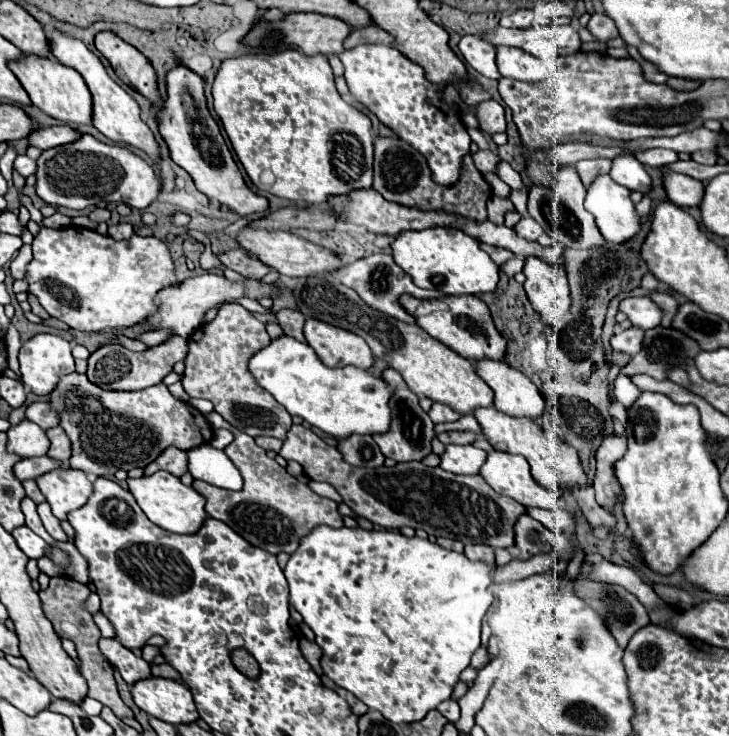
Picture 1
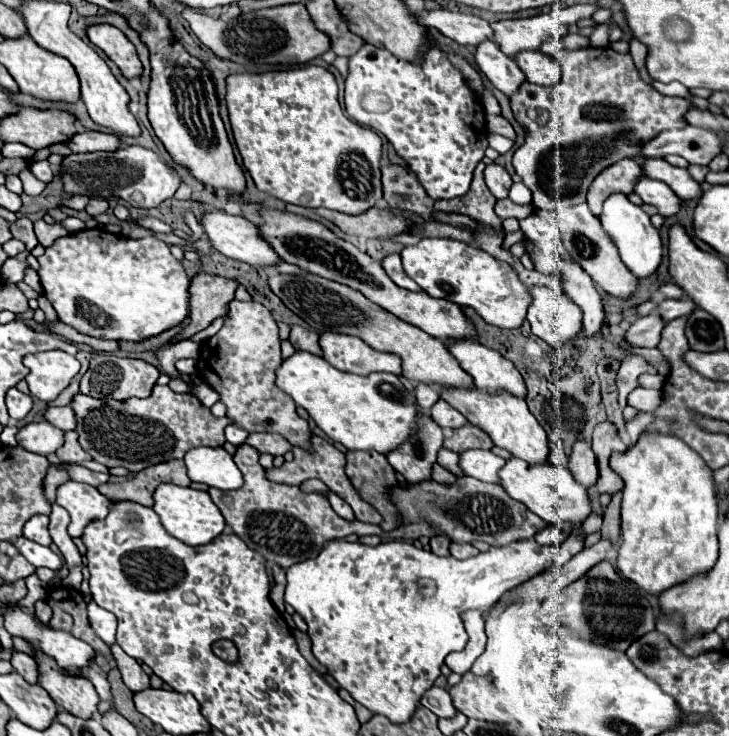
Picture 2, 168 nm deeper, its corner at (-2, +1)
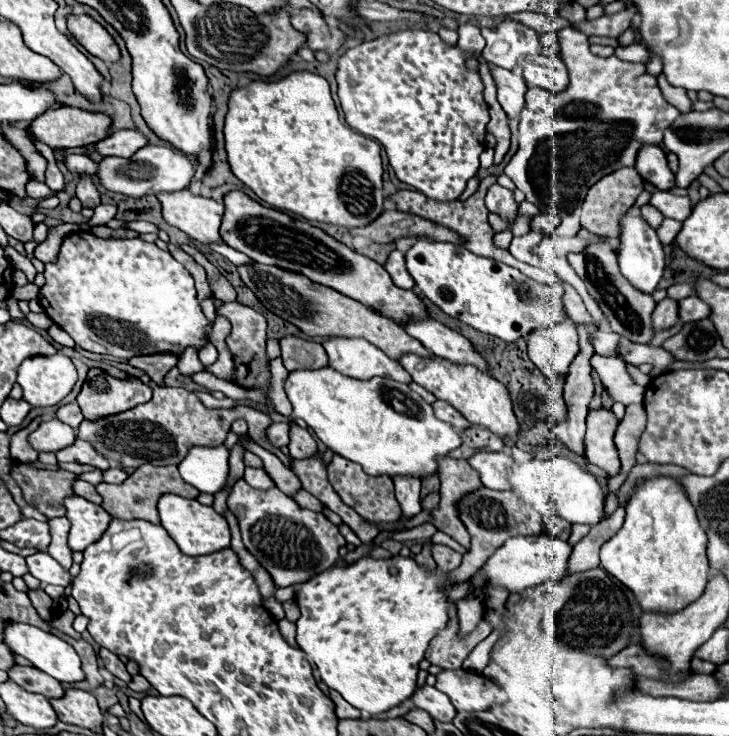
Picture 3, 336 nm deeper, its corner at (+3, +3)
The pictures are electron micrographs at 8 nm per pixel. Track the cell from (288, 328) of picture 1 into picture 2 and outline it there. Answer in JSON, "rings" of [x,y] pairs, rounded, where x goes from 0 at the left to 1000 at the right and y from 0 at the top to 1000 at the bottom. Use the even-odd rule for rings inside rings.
{"rings":[[[401,443],[398,465],[406,476],[417,476],[417,478],[425,478],[431,484],[442,484],[442,473],[436,467],[436,454],[428,448],[420,448],[414,443]]]}

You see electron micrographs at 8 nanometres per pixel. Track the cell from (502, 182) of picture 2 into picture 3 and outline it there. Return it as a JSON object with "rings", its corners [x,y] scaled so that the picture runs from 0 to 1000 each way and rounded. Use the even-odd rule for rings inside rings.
{"rings":[[[676,250],[671,258],[668,258],[668,266],[665,266],[665,277],[674,288],[682,288],[687,293],[693,293],[698,302],[706,296],[709,291],[709,274],[704,272],[704,261],[684,253],[684,250]]]}

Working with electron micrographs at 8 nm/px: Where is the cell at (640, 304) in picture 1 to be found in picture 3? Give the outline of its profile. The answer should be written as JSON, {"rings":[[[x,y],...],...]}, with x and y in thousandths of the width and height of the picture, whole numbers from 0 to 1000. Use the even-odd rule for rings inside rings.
{"rings":[[[953,399],[942,402],[931,410],[931,435],[934,438],[956,438],[973,429],[973,416],[967,410],[962,410]]]}

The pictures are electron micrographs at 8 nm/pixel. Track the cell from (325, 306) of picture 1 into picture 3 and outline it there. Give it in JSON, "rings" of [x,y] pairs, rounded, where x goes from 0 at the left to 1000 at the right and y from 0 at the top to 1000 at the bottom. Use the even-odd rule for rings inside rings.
{"rings":[[[342,359],[328,361],[331,380],[350,397],[350,402],[361,410],[366,421],[385,429],[388,435],[396,435],[407,446],[413,446],[421,457],[473,457],[473,459],[501,459],[503,465],[523,473],[534,486],[547,489],[556,481],[572,481],[578,486],[597,486],[594,478],[588,478],[575,462],[561,457],[553,443],[539,438],[536,432],[528,432],[495,410],[471,402],[468,397],[427,383],[421,375],[388,367],[383,361],[361,361],[361,359]]]}

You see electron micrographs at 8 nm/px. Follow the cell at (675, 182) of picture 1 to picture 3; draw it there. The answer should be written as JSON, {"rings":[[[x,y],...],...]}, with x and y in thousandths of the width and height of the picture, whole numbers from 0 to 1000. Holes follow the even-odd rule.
{"rings":[[[882,198],[874,209],[871,231],[885,247],[893,247],[904,258],[926,255],[926,236],[915,223],[912,204],[907,198]]]}

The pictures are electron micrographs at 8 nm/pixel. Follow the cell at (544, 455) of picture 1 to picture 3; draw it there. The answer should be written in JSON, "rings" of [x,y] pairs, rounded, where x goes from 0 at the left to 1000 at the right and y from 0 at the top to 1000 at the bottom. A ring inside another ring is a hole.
{"rings":[[[553,484],[547,495],[567,511],[567,516],[597,535],[602,543],[616,546],[624,557],[630,557],[649,579],[671,582],[679,592],[706,595],[712,592],[712,571],[704,563],[701,535],[695,524],[684,522],[676,511],[654,503],[652,497],[624,497],[608,486],[575,486],[575,484]]]}

